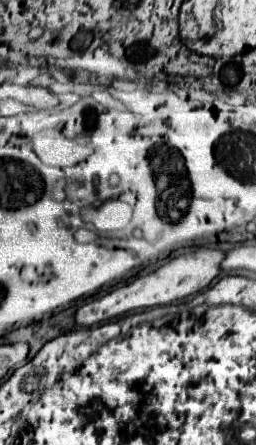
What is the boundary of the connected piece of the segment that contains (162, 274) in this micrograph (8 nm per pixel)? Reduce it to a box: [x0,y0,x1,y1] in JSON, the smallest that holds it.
[77,248,223,326]

